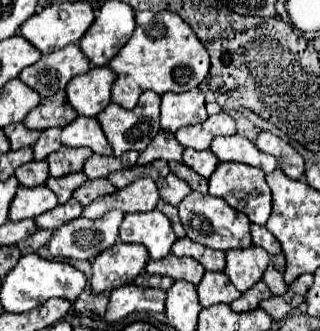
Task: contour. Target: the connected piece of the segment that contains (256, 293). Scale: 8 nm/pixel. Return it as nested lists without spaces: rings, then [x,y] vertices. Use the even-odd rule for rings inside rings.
[[[259,281],[259,283],[253,285],[251,289],[247,289],[239,299],[235,299],[235,301],[231,303],[231,307],[233,307],[233,311],[239,311],[239,313],[243,313],[243,311],[253,311],[255,307],[259,307],[259,303],[261,303],[263,299],[269,299],[269,297],[271,297],[269,287],[267,287],[263,281]]]

